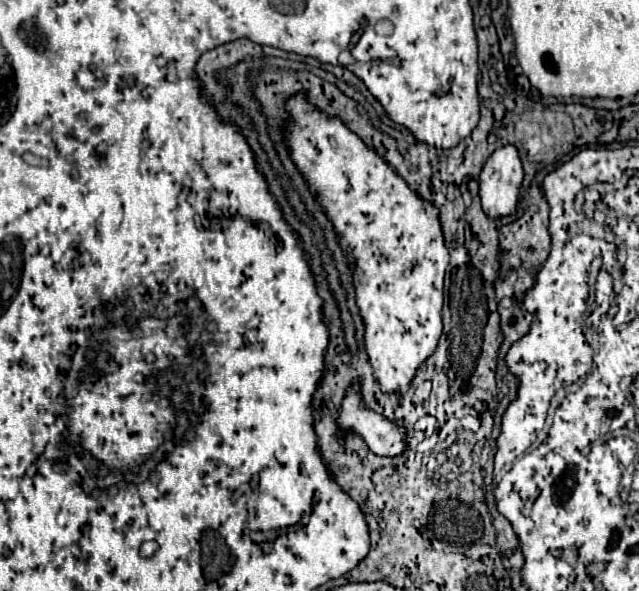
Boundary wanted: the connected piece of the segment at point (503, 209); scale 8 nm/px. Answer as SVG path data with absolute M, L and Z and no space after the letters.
M515 146L495 150L481 172L481 204L487 216L507 216L515 212L523 168Z

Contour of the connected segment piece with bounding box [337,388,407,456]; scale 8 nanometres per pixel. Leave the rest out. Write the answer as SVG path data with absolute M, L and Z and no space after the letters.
M351 388L345 392L337 424L343 434L357 434L365 440L369 450L379 456L397 456L405 450L407 432L399 428L395 422L387 420L385 416L373 412L367 406L351 408Z

